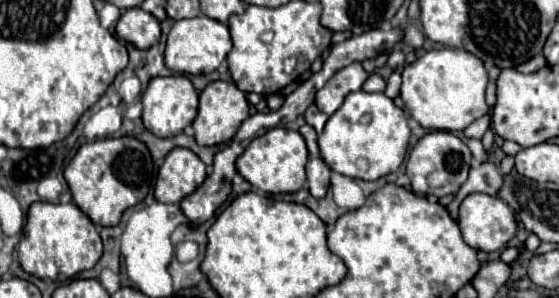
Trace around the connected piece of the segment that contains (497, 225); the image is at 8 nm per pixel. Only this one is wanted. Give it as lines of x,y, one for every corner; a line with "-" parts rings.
471,193
461,201
459,227
461,227
465,243
469,247
481,249
485,253
503,249
515,237
515,231
517,231
515,217
513,217
513,211
509,209
509,205
505,205
505,201
501,201
501,199
485,195
485,193

